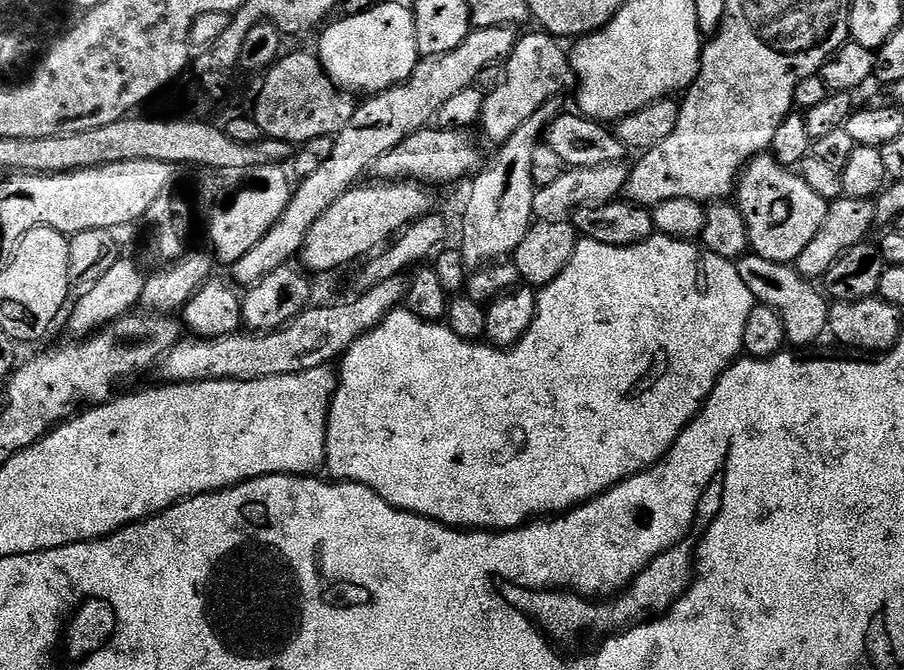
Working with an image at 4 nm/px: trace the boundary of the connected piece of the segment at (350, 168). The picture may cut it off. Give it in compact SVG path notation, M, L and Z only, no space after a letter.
M492 26L490 28L473 28L468 37L445 56L429 56L421 59L414 74L398 86L387 88L384 92L369 95L368 100L359 105L354 118L334 137L334 154L310 178L299 181L292 193L292 201L286 206L282 218L254 247L236 264L231 265L231 279L240 286L251 286L262 282L266 274L274 274L284 264L292 264L304 249L306 234L310 226L334 206L334 202L349 188L361 183L360 175L367 173L394 146L398 146L410 134L421 132L439 117L442 106L458 94L458 90L473 87L484 67L499 65L507 61L514 50L518 32L515 27Z

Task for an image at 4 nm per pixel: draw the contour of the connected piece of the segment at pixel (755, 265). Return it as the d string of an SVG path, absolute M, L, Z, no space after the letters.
M745 254L735 261L735 266L738 274L742 274L742 282L750 286L753 301L773 308L780 315L789 345L812 344L820 335L828 332L830 304L825 293L814 286L813 281L804 279L792 264L779 264L755 254Z

